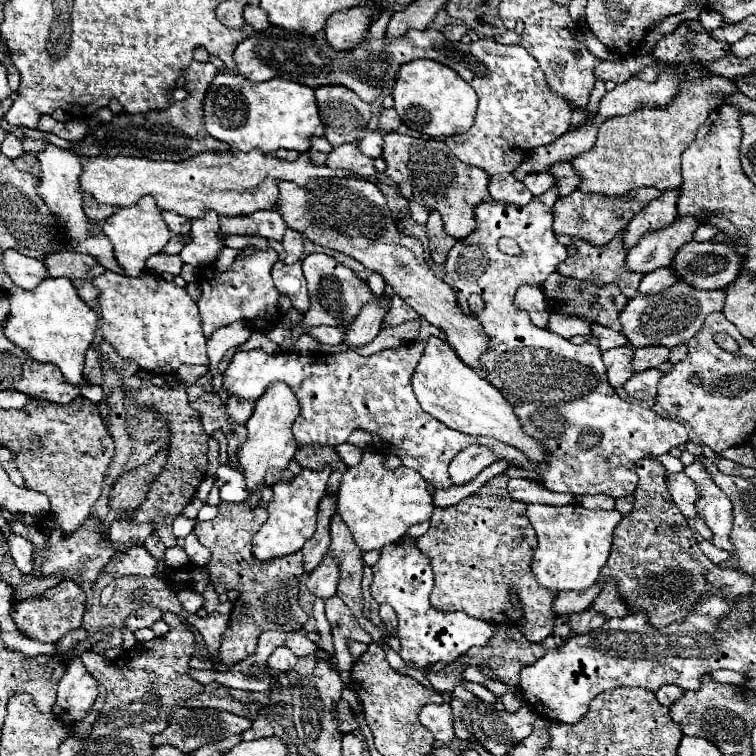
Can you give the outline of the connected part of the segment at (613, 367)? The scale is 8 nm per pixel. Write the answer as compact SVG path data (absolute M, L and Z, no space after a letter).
M630 346L612 348L612 350L602 354L602 360L604 360L606 370L608 370L608 382L612 384L612 388L618 388L628 378L632 378L632 370L630 370L632 356L634 356L634 350Z

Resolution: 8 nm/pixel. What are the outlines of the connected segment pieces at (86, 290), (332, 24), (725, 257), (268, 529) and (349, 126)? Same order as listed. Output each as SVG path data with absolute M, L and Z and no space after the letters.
M54 252L44 256L44 266L50 276L66 276L72 280L78 296L92 304L98 296L96 288L92 286L92 280L100 274L104 274L104 266L88 254L76 254L76 252Z
M366 4L364 8L356 6L350 10L332 14L324 28L326 42L330 42L330 46L340 52L352 50L364 38L372 18L376 18L376 8L370 4Z
M688 242L688 244L680 246L680 250L674 254L670 268L674 270L674 274L678 276L680 282L688 282L690 286L696 286L698 290L720 290L736 280L736 276L740 272L740 264L742 264L742 256L738 256L726 244Z
M304 468L302 474L294 476L292 482L278 482L272 486L274 494L266 506L268 520L262 524L262 528L252 538L252 552L256 560L268 562L268 560L282 558L282 556L302 550L306 540L310 540L316 530L318 502L326 494L328 476L330 476L330 468L324 468L322 472Z
M320 86L314 92L328 142L334 148L344 142L356 142L372 116L370 104L344 86Z

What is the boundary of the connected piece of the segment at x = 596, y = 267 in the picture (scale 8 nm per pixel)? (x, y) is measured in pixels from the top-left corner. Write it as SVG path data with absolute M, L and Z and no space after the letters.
M620 232L612 242L608 242L606 246L588 246L588 242L576 238L576 242L570 236L558 235L556 236L559 243L562 245L576 244L578 252L570 258L566 258L564 262L560 262L560 266L556 266L556 270L564 276L572 276L572 278L580 278L580 280L590 280L590 282L598 282L598 284L616 284L628 298L634 298L638 292L638 284L642 280L642 274L636 272L628 272L624 270L624 260L626 260L626 250L620 246L622 244L622 234Z

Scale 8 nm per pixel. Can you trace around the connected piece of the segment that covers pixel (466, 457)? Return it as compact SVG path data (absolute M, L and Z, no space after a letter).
M470 446L468 450L462 450L454 462L448 468L450 480L454 486L464 486L472 482L486 466L496 462L498 458L484 446Z

